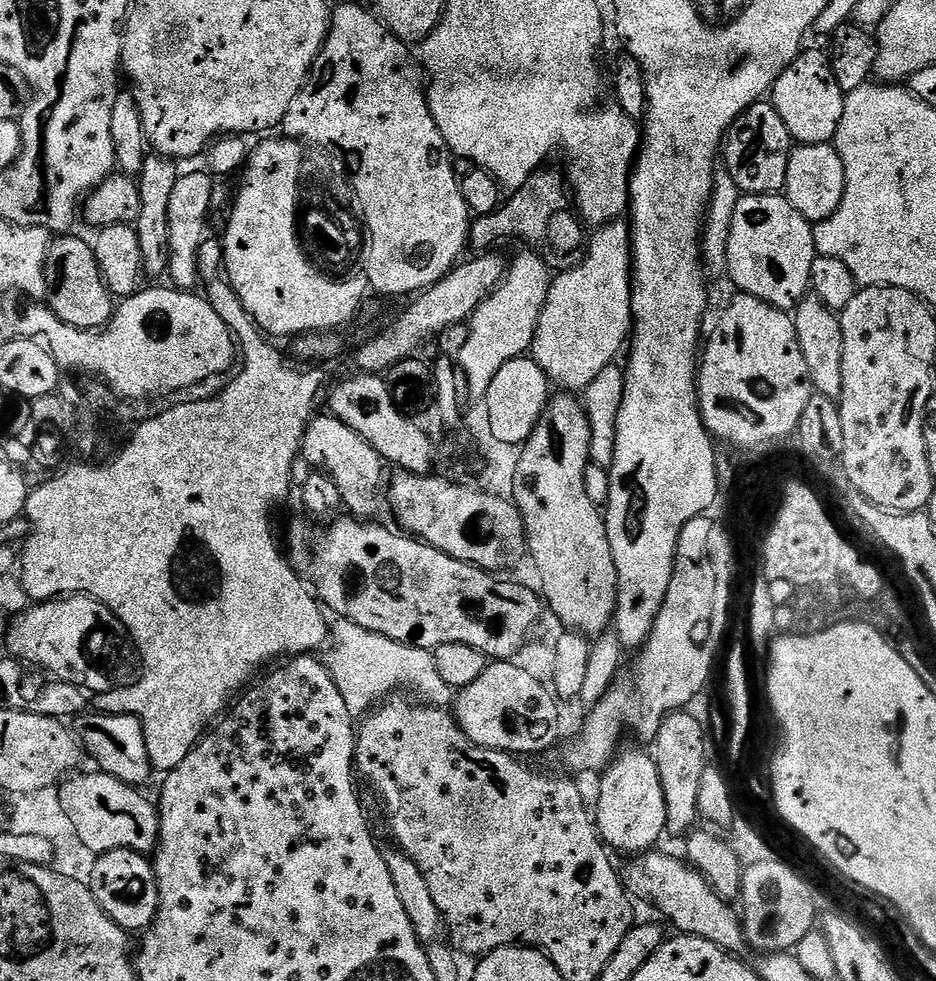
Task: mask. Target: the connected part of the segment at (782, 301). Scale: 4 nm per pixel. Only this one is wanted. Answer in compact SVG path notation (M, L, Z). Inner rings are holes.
M783 194L771 196L741 195L734 210L733 221L730 222L729 245L726 246L726 276L732 279L732 284L745 296L753 296L775 308L785 310L795 309L801 300L809 295L812 282L812 267L817 258L814 246L813 225Z

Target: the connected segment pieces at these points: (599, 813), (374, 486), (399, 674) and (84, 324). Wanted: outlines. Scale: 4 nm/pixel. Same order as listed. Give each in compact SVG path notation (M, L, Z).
M626 748L599 777L600 793L596 796L596 808L594 804L594 823L601 840L613 853L643 854L655 849L660 836L665 835L666 800L653 753L643 752L640 748Z
M313 415L308 421L302 445L303 459L307 460L313 469L325 472L334 482L334 486L338 486L343 507L353 517L375 517L372 515L379 510L380 504L382 508L386 500L382 491L386 484L386 463L383 457L375 452L374 446L366 442L365 438L354 434L354 430L350 430L350 426L346 426L337 416L320 415Z
M335 617L329 627L332 643L323 653L322 662L331 674L332 681L338 686L338 692L346 704L347 710L354 718L367 715L378 703L391 697L400 688L410 688L423 703L431 707L447 709L455 701L455 689L443 681L438 671L435 653L431 649L414 647L412 644L400 643L397 640L386 638L374 631L368 631L349 619Z
M64 234L53 239L44 273L50 289L50 307L54 315L75 328L101 329L112 318L114 297L104 285L96 250L91 243L79 240L76 234Z

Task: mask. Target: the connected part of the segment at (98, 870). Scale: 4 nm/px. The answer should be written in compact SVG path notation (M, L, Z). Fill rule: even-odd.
M129 848L99 853L87 885L104 913L129 934L143 933L156 918L160 905L156 871L152 869L152 860L145 853L131 852Z

